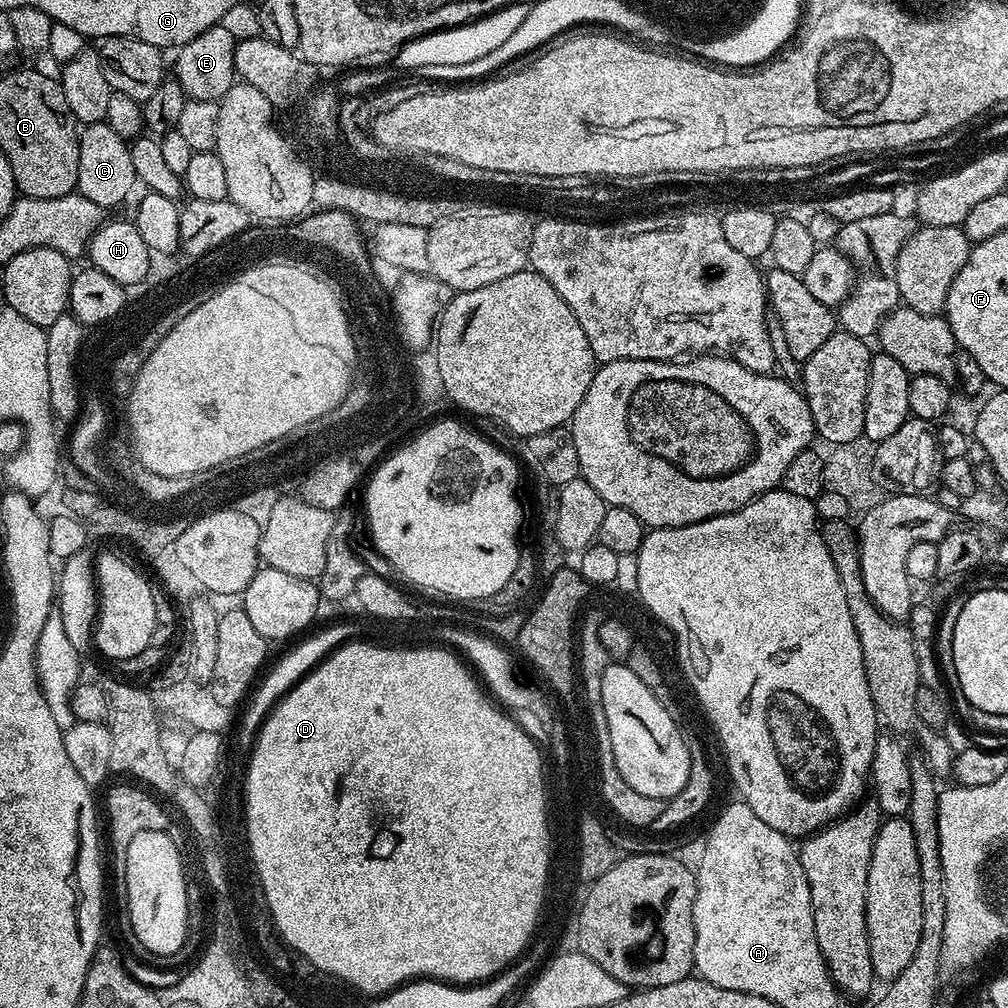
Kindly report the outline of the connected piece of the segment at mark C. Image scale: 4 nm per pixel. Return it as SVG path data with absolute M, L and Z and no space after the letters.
M101 122L96 124L85 124L79 129L80 133L80 145L78 146L78 182L76 183L79 195L90 198L90 202L94 202L100 208L105 210L111 210L111 208L116 208L128 195L132 192L132 187L137 187L138 181L136 175L134 174L134 158L130 158L130 144L127 139L120 137L114 129L107 122Z

